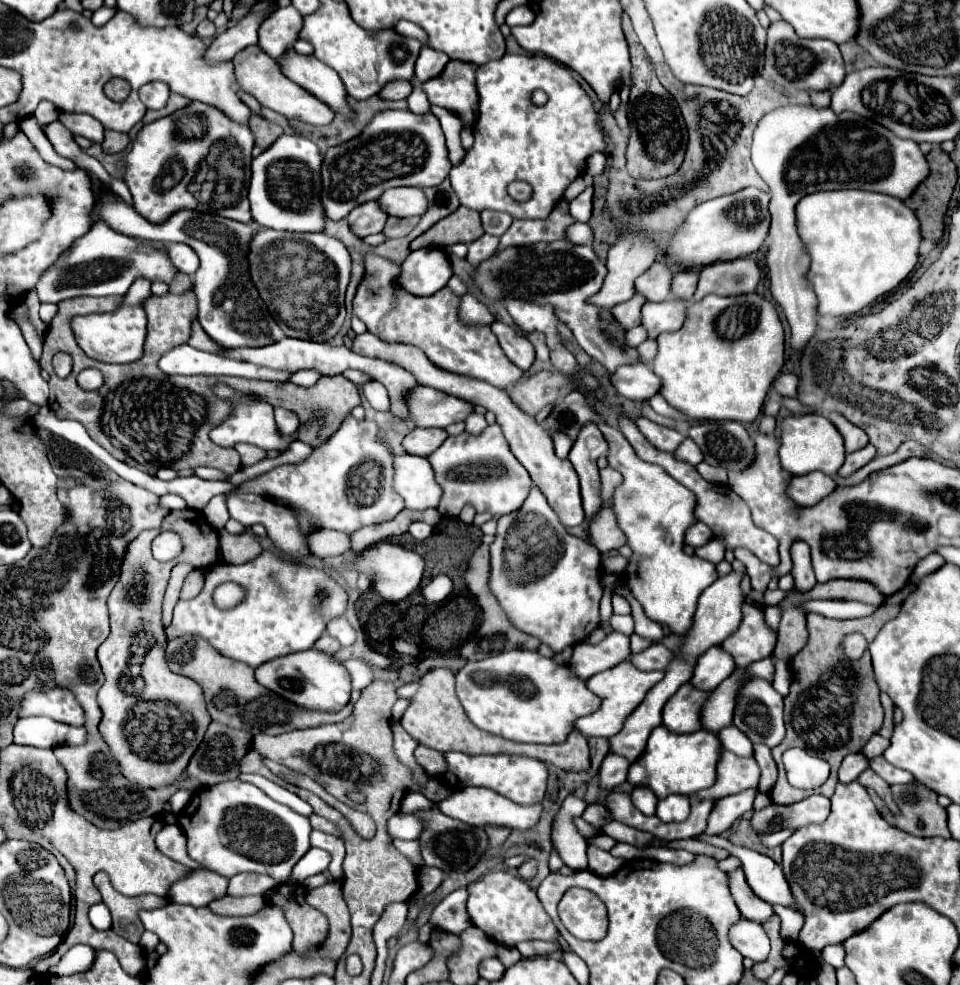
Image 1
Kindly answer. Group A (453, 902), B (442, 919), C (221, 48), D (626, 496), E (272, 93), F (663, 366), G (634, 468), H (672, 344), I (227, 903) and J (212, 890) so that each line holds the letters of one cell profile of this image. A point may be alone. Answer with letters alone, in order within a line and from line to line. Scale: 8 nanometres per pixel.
A B
C
D G
E
F H
I
J

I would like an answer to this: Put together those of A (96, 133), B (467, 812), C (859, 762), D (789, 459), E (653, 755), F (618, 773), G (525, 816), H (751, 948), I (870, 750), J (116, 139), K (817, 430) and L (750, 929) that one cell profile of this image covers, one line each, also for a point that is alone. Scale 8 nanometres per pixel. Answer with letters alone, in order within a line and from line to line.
A
B G
C
D K
E
F
H L
I
J

